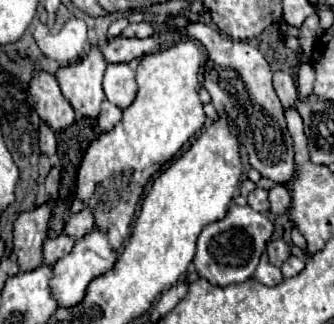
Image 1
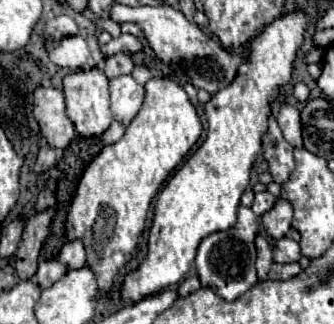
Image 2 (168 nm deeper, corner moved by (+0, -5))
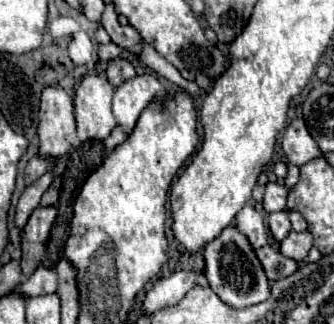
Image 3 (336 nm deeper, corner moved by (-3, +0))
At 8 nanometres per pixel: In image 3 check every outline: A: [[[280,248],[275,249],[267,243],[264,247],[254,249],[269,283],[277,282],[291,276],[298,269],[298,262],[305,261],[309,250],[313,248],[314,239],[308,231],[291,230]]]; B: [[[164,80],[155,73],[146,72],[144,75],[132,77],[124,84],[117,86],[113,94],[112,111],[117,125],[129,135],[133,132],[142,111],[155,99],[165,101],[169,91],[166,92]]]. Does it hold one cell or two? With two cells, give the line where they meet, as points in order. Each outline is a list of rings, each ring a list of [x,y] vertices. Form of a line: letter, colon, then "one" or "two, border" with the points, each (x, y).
A: two, border (278, 251), (291, 257), (297, 263)
B: one

